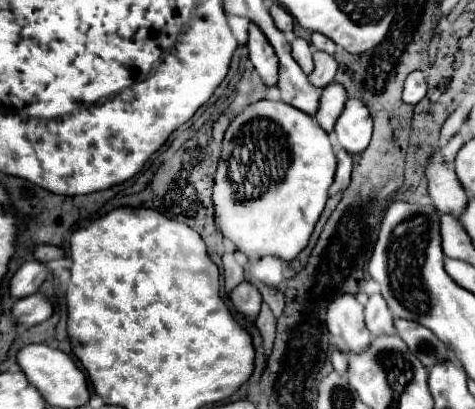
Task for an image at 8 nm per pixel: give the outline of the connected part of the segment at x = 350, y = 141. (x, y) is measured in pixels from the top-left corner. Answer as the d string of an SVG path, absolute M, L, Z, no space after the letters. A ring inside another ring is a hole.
M349 97L343 113L335 123L335 135L341 147L345 147L345 151L349 151L351 155L361 153L371 141L371 131L373 121L367 105L361 99Z

